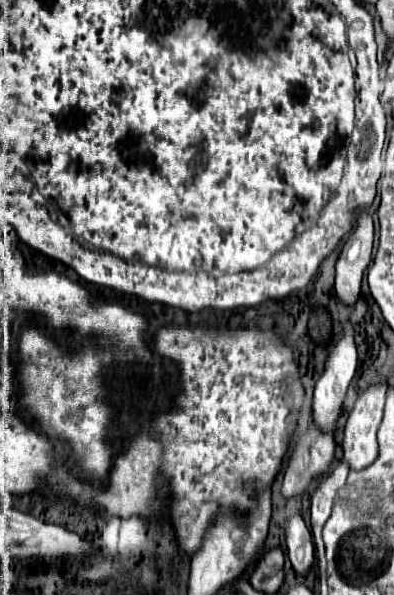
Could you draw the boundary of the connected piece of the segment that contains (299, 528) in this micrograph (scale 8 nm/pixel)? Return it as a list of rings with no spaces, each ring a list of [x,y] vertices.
[[[301,513],[289,517],[285,529],[285,541],[287,541],[287,555],[293,569],[305,575],[313,563],[313,539]]]

